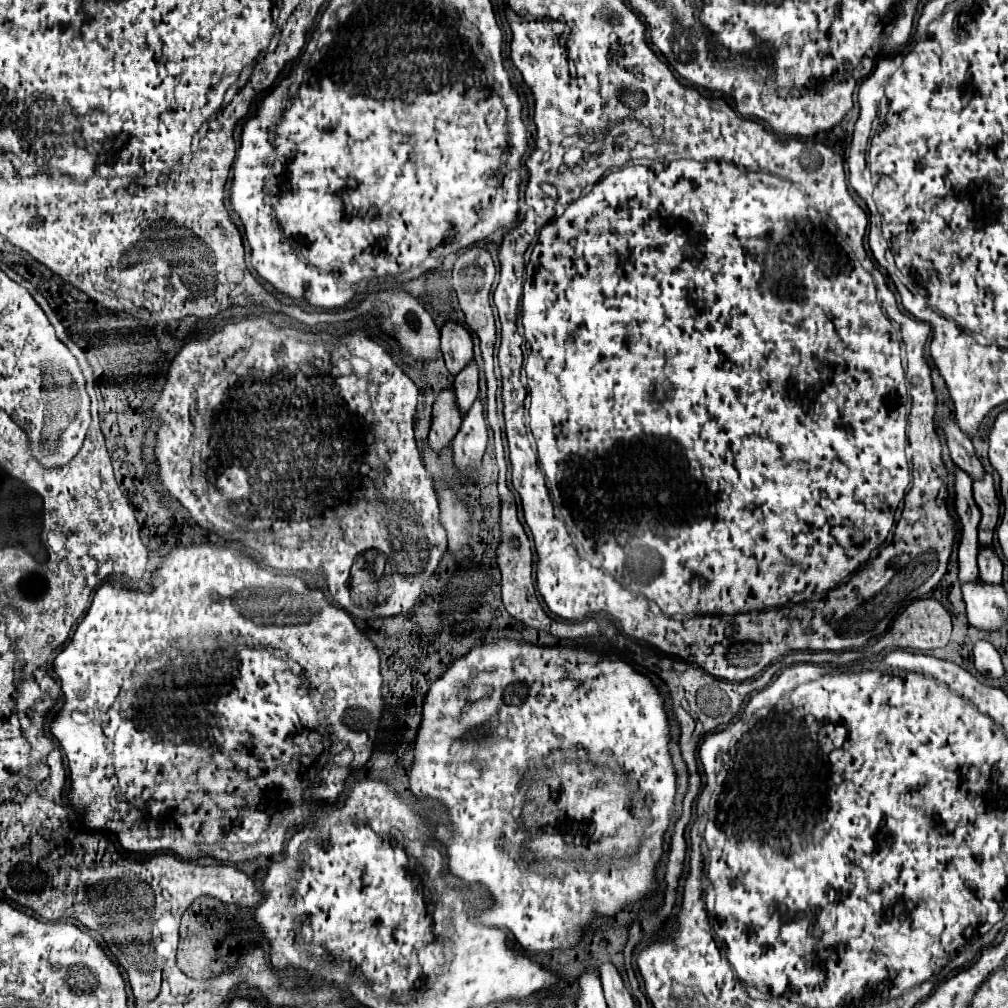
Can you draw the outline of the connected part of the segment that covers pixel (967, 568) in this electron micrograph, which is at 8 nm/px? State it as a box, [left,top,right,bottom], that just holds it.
[954,468,980,582]

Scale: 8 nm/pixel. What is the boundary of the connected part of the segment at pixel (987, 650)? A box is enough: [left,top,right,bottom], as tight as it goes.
[974,640,1004,678]

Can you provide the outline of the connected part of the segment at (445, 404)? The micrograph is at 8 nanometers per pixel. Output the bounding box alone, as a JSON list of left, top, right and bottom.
[428,388,460,452]

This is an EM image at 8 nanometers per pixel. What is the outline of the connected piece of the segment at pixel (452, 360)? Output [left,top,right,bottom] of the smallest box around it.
[440,320,472,374]

